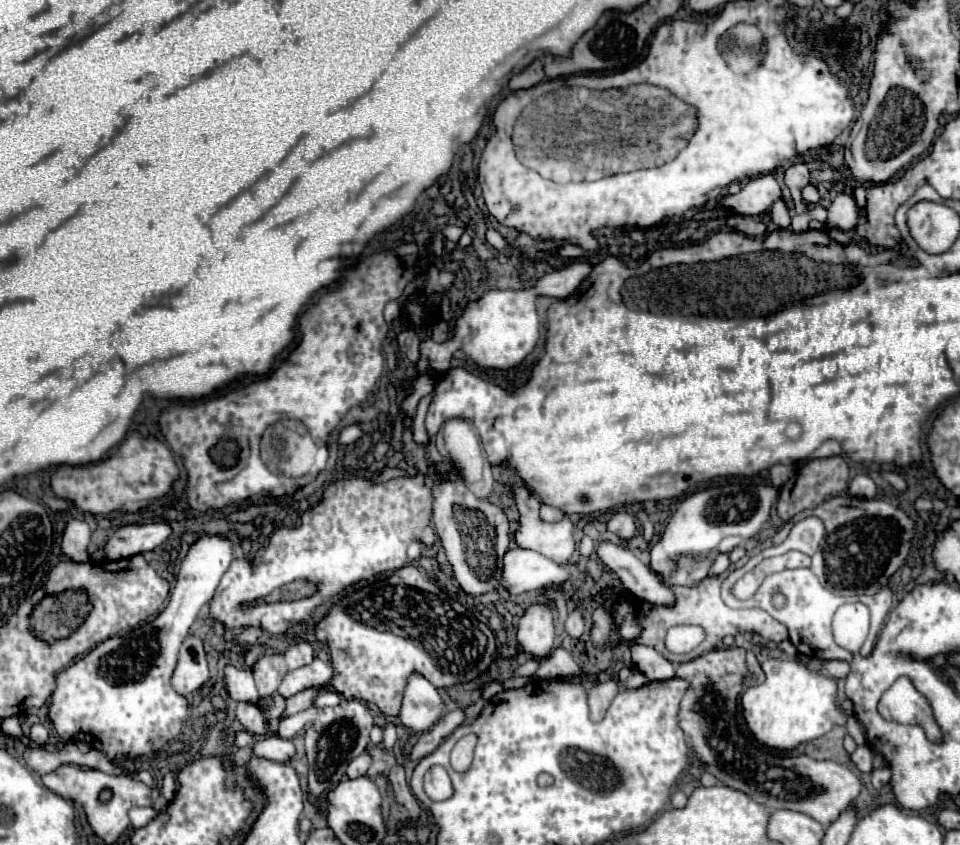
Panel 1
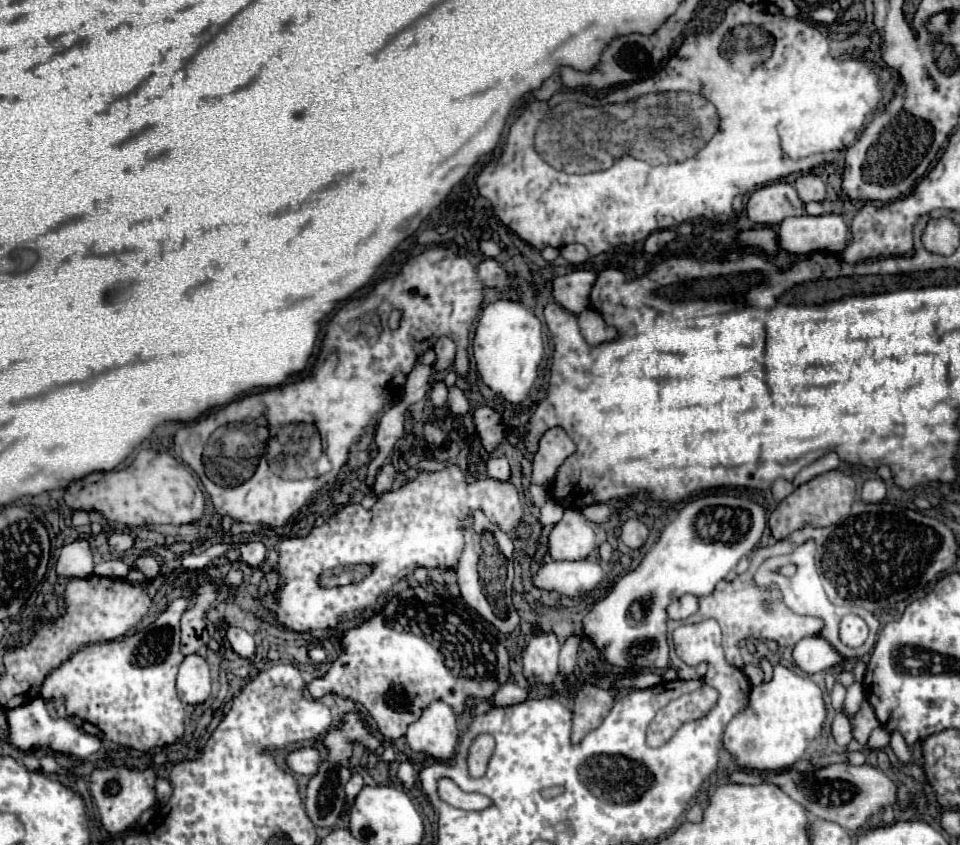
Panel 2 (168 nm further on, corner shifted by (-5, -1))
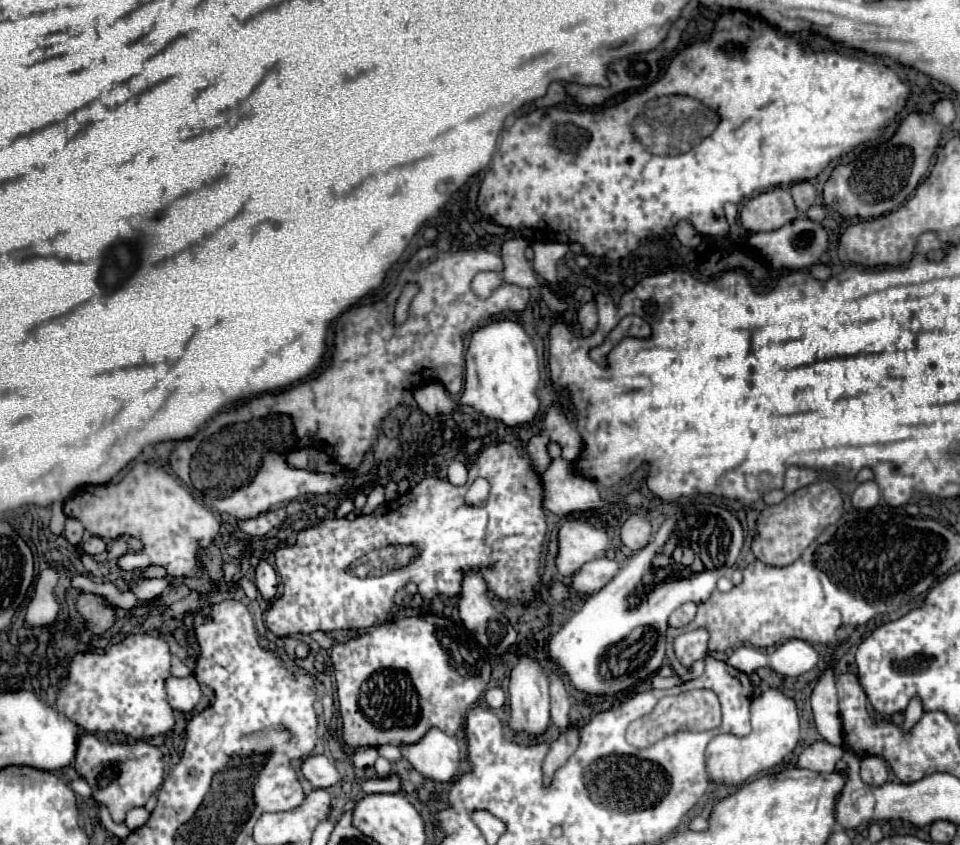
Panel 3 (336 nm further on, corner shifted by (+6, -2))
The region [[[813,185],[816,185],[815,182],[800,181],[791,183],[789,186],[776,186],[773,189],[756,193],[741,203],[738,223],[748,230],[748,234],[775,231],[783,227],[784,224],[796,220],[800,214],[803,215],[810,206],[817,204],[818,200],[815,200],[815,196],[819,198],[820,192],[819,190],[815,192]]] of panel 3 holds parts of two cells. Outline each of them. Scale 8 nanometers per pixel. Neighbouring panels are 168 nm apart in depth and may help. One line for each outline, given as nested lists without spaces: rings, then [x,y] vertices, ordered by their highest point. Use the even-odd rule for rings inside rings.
[[[800,181],[791,183],[788,189],[793,197],[796,208],[798,208],[799,214],[803,215],[810,206],[817,204],[818,200],[815,200],[815,196],[819,198],[820,192],[815,192],[815,182],[812,181]]]
[[[776,186],[746,199],[739,208],[739,224],[748,234],[775,231],[799,216],[788,186]]]

